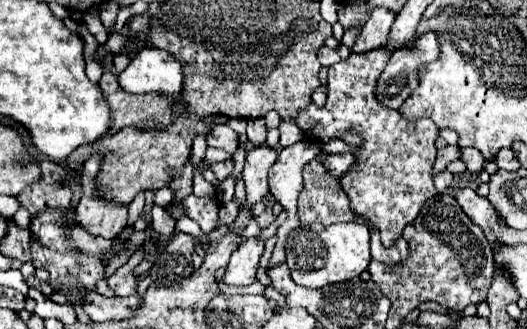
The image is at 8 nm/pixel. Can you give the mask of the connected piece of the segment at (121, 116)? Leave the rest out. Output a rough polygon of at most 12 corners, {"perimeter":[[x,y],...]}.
{"perimeter":[[105,72],[98,84],[110,104],[110,130],[172,122],[172,100],[136,96]]}

